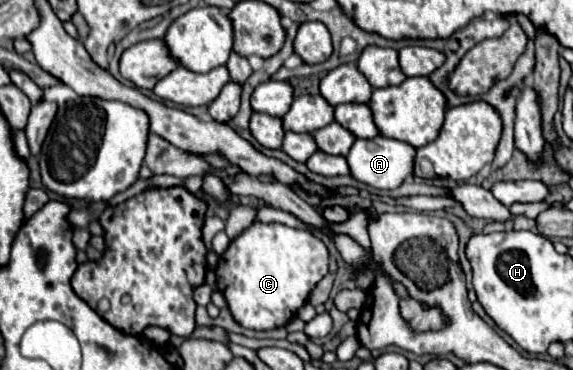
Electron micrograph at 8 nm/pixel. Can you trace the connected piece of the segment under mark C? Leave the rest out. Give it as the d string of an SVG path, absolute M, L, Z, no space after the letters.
M253 222L237 236L217 264L217 288L223 292L233 318L251 330L285 326L309 298L313 286L329 272L329 252L309 230L283 224Z

